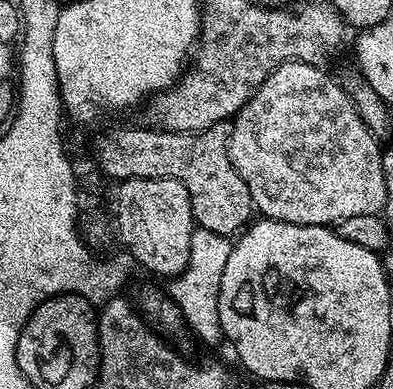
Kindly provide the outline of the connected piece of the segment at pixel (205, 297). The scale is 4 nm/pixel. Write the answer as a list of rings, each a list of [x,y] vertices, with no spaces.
[[[197,227],[191,233],[191,257],[187,261],[187,269],[172,276],[170,283],[173,284],[167,287],[169,298],[175,301],[175,305],[181,311],[184,326],[190,327],[209,347],[217,347],[225,339],[223,325],[219,321],[219,285],[223,285],[223,269],[227,269],[227,257],[231,257],[233,244],[234,240],[230,236],[211,233],[211,229]]]

